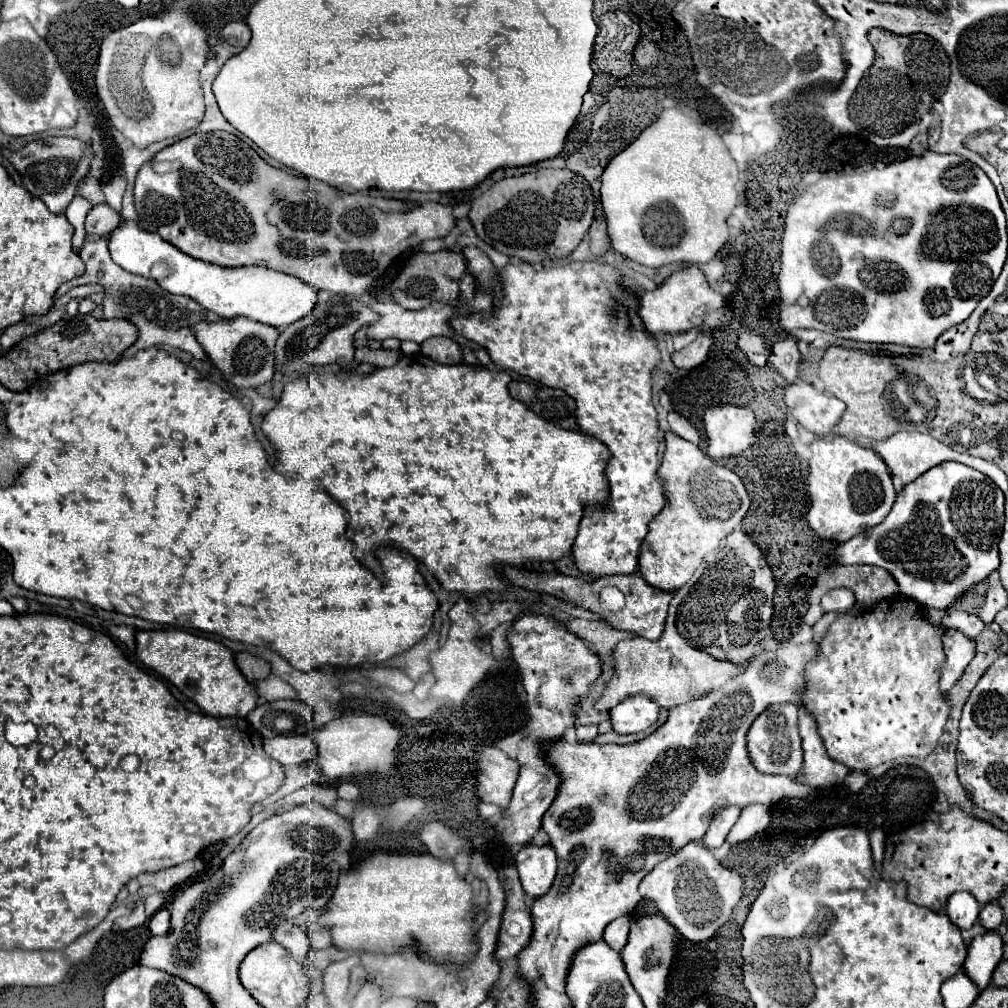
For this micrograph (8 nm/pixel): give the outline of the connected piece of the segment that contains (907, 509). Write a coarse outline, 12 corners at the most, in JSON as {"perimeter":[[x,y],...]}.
{"perimeter":[[945,462],[841,544],[947,612],[999,568],[1003,492]]}

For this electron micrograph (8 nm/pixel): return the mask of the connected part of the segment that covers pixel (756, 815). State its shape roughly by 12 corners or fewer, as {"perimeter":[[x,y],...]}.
{"perimeter":[[749,804],[741,810],[727,842],[737,844],[763,832],[769,808]]}

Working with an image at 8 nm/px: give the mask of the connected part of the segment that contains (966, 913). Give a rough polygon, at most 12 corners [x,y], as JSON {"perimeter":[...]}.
{"perimeter":[[969,892],[947,900],[947,916],[959,928],[977,922],[981,904]]}

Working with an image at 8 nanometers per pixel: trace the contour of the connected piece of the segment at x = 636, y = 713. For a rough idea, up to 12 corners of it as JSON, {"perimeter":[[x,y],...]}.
{"perimeter":[[635,694],[609,710],[617,734],[633,734],[657,720],[659,706]]}

